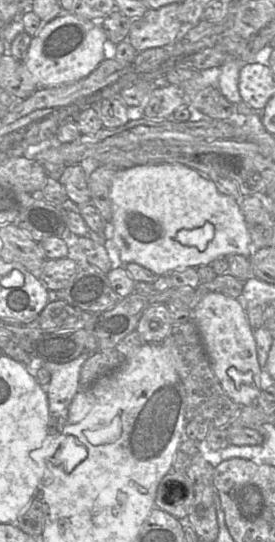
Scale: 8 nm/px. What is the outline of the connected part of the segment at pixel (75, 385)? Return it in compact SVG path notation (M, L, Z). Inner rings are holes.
M83 352L66 363L43 362L43 367L51 374L49 385L41 385L47 393L50 412L68 409L80 390L80 370L93 352Z

